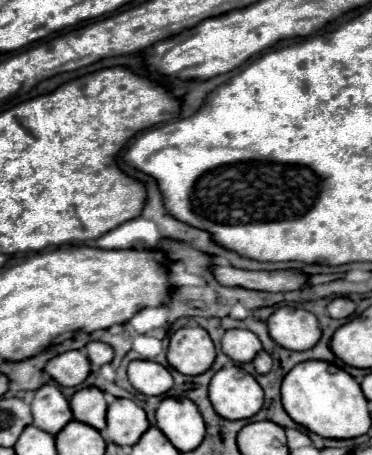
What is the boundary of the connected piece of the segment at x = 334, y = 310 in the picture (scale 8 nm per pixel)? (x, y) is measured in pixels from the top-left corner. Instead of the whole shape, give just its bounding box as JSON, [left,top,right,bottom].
[328,298,356,318]

